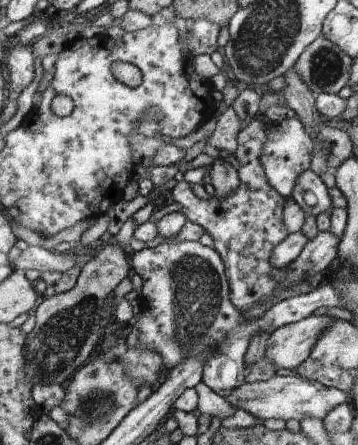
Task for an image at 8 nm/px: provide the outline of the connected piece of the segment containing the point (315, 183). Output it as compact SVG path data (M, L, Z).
M311 168L308 169L297 182L292 198L296 199L307 214L324 213L326 209L332 209L332 199L329 189Z

